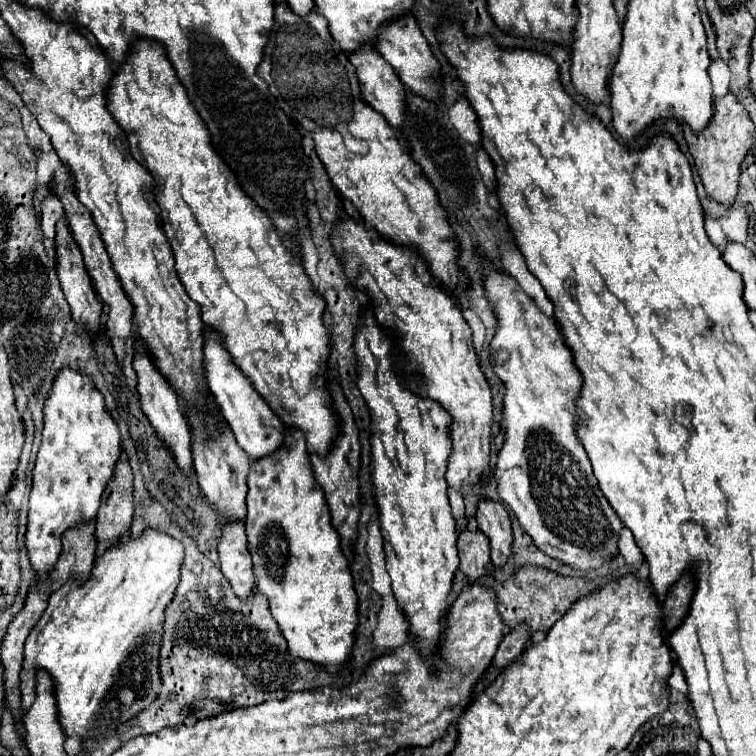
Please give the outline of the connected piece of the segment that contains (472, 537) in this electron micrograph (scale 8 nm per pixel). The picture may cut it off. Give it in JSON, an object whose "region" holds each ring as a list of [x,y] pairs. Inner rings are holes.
{"region":[[[465,528],[459,534],[457,548],[459,548],[459,558],[461,558],[459,568],[461,568],[461,572],[465,572],[465,576],[471,582],[477,582],[483,574],[487,574],[485,566],[491,562],[489,540],[481,530]]]}

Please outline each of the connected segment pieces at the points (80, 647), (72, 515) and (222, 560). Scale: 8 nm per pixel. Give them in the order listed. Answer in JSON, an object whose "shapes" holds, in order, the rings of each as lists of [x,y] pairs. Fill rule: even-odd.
{"shapes":[[[[155,528],[143,530],[139,536],[111,546],[95,558],[91,576],[81,582],[69,578],[57,592],[51,594],[49,606],[25,642],[25,662],[21,668],[21,708],[29,710],[35,702],[37,670],[49,672],[53,680],[57,716],[63,732],[75,740],[103,740],[125,728],[131,718],[149,708],[161,690],[159,648],[163,640],[163,618],[179,586],[179,570],[185,558],[185,548],[177,538],[171,538]]],[[[61,368],[55,376],[55,382],[49,390],[49,398],[45,400],[43,408],[45,428],[41,448],[37,452],[37,460],[33,466],[33,488],[29,494],[29,524],[27,524],[27,552],[31,558],[31,566],[37,572],[37,578],[45,578],[47,572],[55,566],[59,548],[61,548],[61,534],[77,526],[83,520],[93,520],[99,510],[101,494],[111,480],[115,462],[121,454],[121,434],[105,408],[103,394],[95,388],[91,376],[81,374],[73,368]]],[[[231,520],[225,522],[219,536],[219,564],[227,580],[231,582],[239,598],[247,598],[253,592],[253,570],[251,556],[247,550],[247,538],[243,522]]]]}

